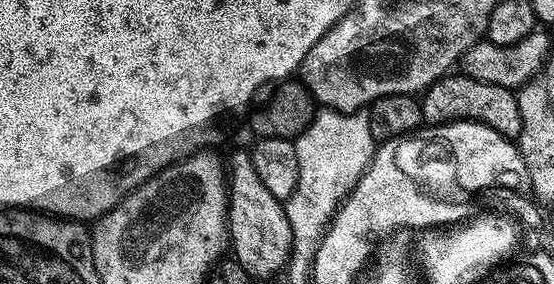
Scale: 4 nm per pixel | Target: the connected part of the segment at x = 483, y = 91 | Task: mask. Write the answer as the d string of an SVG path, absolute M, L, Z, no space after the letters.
M447 75L425 89L421 94L422 120L427 126L445 125L451 121L479 121L492 127L500 135L517 138L522 130L515 90L496 87L492 83L480 83L465 75Z

